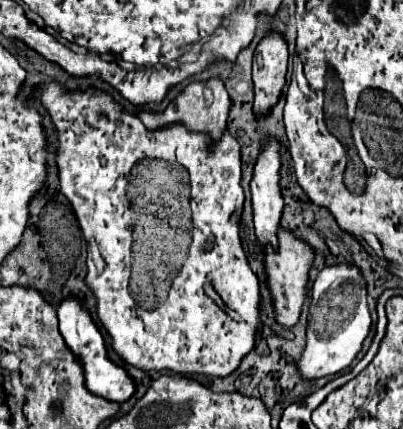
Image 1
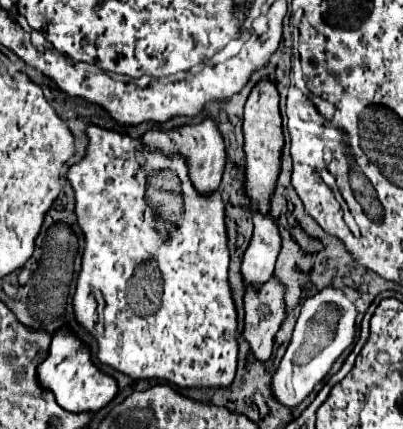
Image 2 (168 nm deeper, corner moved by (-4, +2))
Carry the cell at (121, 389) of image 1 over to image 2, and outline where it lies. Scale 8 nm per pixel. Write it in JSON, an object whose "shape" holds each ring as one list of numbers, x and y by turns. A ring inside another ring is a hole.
{"shape":[[58,329,54,335,48,357,38,365,38,381,46,391,54,393,56,403,70,413,94,413,106,407,118,393,116,381,104,375,90,359,90,351,80,339,68,329]]}

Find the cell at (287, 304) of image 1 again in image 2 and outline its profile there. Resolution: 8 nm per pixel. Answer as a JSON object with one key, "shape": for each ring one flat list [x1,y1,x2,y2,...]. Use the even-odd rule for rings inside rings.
{"shape":[[272,277,260,293,244,295,242,339,250,345,256,361,266,361,272,353,272,339,284,321,284,287]]}

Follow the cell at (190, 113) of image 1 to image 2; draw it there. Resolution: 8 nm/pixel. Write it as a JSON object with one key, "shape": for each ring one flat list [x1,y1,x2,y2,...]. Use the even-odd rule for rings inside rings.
{"shape":[[206,119,200,125,184,125,184,127,178,127,172,131,148,131,142,137,142,143,146,145,146,149,158,149,160,153,166,153,166,157,172,157,174,153,178,153,180,157,186,157,190,181,200,195,210,195,218,189,222,171,224,171,226,153,224,153,222,135,216,129,212,119]]}

